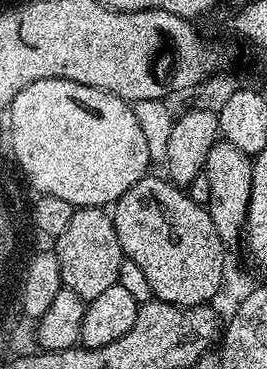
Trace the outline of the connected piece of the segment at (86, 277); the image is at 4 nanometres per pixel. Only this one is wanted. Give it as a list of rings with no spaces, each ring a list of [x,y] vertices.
[[[78,208],[67,230],[55,240],[61,282],[67,290],[75,290],[86,302],[99,298],[110,286],[118,284],[119,266],[123,259],[119,234],[115,234],[112,215],[105,208]]]

